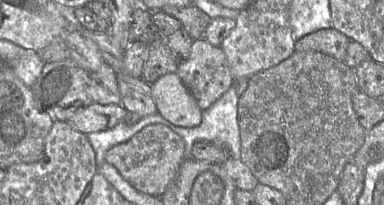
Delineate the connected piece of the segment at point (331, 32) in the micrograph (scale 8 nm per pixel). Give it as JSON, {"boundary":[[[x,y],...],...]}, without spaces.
{"boundary":[[[334,28],[321,29],[295,42],[296,52],[317,51],[344,62],[350,39]]]}

